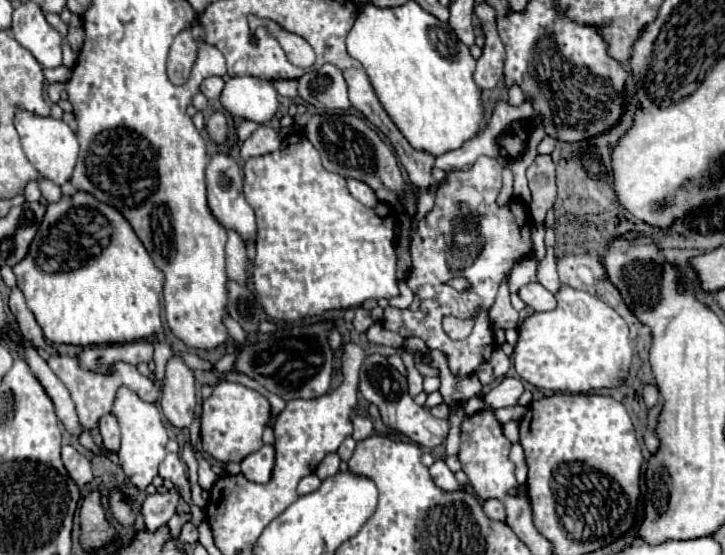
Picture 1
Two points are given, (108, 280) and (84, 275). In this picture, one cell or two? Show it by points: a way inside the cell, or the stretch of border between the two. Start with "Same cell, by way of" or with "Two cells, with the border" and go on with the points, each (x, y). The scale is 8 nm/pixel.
Same cell, by way of (102, 286)

